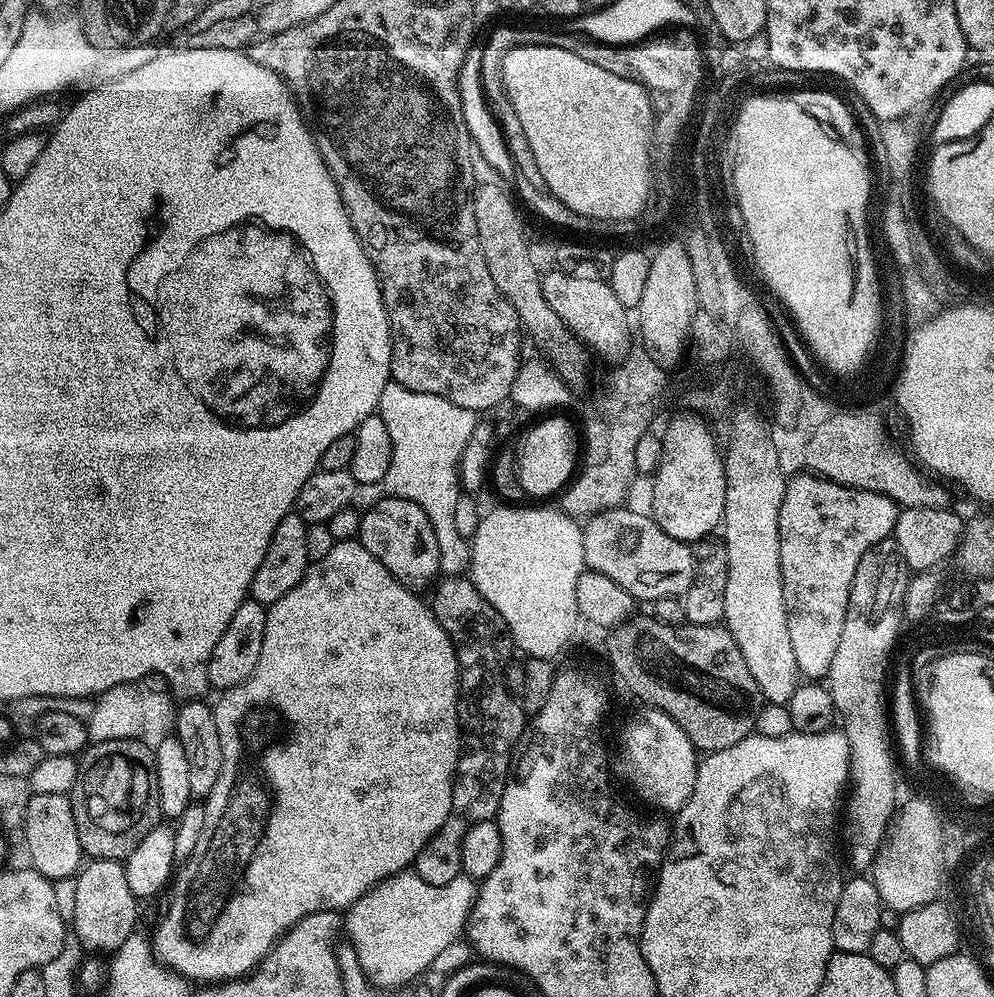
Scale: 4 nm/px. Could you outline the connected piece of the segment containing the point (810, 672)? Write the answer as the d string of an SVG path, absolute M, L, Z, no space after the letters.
M807 474L808 476L796 476L784 485L784 501L778 514L778 530L780 532L780 578L784 583L784 605L788 611L788 626L790 628L790 642L794 645L794 658L798 658L801 677L816 682L827 677L830 670L830 662L834 658L834 650L838 650L838 638L842 638L842 622L846 622L846 610L850 598L850 586L854 582L854 570L858 570L858 562L862 562L862 554L870 550L878 542L889 539L896 530L896 513L898 505L895 500L870 490L858 490L848 488L833 480L827 480L825 476Z

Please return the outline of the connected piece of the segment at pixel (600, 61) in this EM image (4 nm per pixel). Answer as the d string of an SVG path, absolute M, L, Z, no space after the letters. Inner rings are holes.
M504 24L489 34L488 41L483 41L481 86L484 96L492 96L492 100L496 100L496 113L493 114L493 118L500 116L499 120L504 120L504 125L500 128L505 144L506 146L512 144L511 150L509 150L510 155L516 152L516 155L512 157L513 162L520 160L520 166L516 171L524 168L524 160L528 160L530 142L524 144L526 130L522 130L522 118L516 120L518 116L508 116L508 108L504 108L506 86L502 78L502 62L510 50L539 44L570 50L574 54L578 54L578 58L586 58L586 62L594 62L594 66L609 68L622 78L636 80L639 84L643 84L652 97L652 104L660 104L660 128L654 129L656 136L660 136L660 152L664 152L664 156L668 156L668 152L672 152L672 140L676 140L676 132L680 132L680 127L687 125L688 104L692 104L692 88L696 88L696 76L700 76L700 56L695 56L700 45L699 41L697 39L688 40L682 49L682 36L678 33L681 31L676 30L673 31L676 32L673 36L660 34L655 38L648 38L631 46L611 48L597 40L589 39L584 34L572 32L551 32L548 28L511 28L510 25Z

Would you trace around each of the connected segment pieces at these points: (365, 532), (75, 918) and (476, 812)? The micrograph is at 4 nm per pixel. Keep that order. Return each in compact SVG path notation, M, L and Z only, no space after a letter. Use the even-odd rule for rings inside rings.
M385 495L383 499L361 515L358 539L382 566L386 566L386 570L390 570L390 574L394 574L399 584L421 590L428 583L431 585L440 572L440 551L434 526L422 506L397 496Z
M89 859L79 869L75 881L74 902L70 905L71 931L78 938L85 953L115 954L137 931L138 897L132 893L130 886L126 886L126 870L123 863L118 860Z
M445 575L443 579L435 585L436 597L430 600L430 607L454 646L460 667L460 700L456 704L456 719L460 726L462 751L456 764L456 776L452 780L452 807L465 816L465 821L490 820L500 808L504 785L510 776L510 765L514 760L512 747L519 742L520 735L526 732L526 713L521 701L504 684L504 673L513 659L514 645L502 614L498 614L498 610L486 602L484 595L467 575Z

